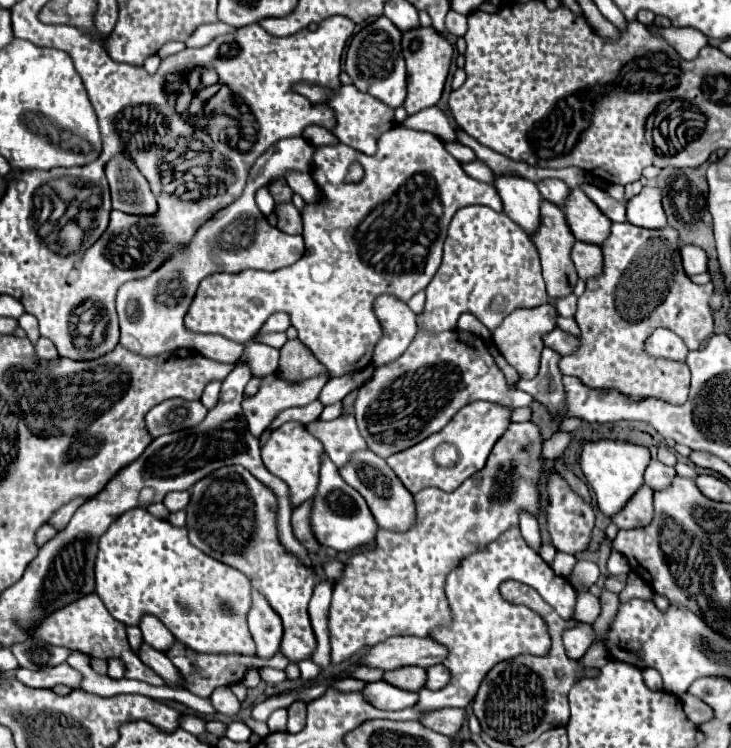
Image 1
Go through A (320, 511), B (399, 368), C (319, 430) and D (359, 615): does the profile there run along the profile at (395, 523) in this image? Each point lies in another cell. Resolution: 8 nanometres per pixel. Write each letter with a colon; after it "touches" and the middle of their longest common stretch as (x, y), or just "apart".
A: touches (361, 495)
B: touches (377, 454)
C: touches (352, 457)
D: touches (411, 526)

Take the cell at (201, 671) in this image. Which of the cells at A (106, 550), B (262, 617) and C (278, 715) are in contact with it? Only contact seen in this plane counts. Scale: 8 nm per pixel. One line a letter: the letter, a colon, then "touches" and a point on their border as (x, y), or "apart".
A: touches (213, 653)
B: touches (266, 658)
C: apart

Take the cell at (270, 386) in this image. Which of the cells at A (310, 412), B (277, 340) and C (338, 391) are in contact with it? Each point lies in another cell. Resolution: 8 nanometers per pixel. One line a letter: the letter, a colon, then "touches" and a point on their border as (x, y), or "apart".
A: touches (290, 407)
B: apart
C: touches (321, 388)

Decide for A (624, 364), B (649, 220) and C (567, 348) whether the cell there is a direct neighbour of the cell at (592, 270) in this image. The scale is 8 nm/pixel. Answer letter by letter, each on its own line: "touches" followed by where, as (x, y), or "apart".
A: touches (602, 266)
B: apart
C: apart

